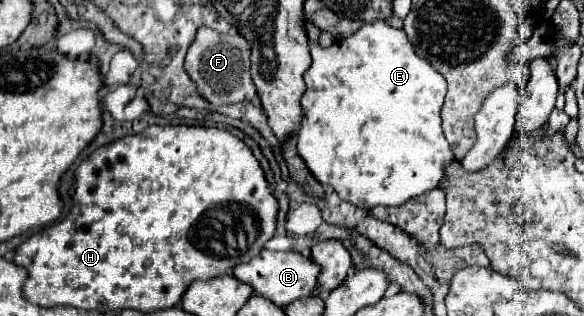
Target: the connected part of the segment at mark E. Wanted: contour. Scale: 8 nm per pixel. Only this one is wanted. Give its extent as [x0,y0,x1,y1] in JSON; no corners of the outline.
[297,19,453,209]

